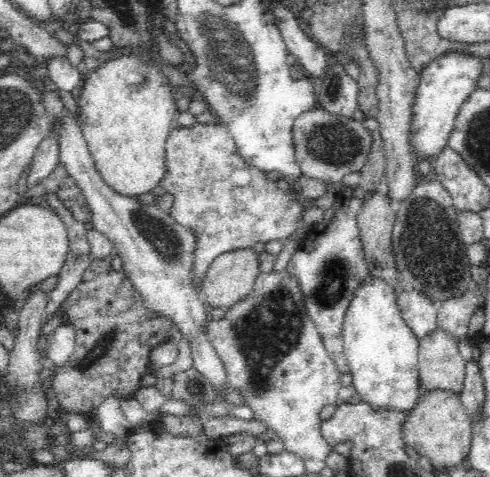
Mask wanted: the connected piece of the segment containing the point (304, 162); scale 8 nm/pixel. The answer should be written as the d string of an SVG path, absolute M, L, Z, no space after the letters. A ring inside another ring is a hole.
M320 105L300 113L291 133L301 175L327 184L340 182L344 176L358 173L364 167L371 151L372 132L364 127L362 121L355 120L354 117L336 116Z

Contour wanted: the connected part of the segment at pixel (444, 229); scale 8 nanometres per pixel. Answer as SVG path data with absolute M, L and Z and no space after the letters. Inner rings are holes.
M435 177L432 180L422 180L416 183L412 194L396 206L395 225L393 226L392 248L395 265L399 268L400 276L406 287L412 288L426 295L433 302L443 302L462 296L468 288L474 288L474 281L470 275L471 262L466 253L466 244L459 237L459 222L457 208L453 205L452 195Z

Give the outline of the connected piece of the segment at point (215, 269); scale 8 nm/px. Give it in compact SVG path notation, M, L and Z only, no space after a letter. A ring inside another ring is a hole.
M240 248L240 250L225 252L217 256L209 264L208 270L200 282L200 292L209 309L222 308L227 310L235 302L242 300L253 291L256 277L261 273L258 256L259 253L251 248Z

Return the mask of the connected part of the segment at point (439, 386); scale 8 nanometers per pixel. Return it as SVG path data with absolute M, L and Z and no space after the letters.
M439 326L419 342L419 378L422 393L451 391L460 394L463 390L467 362L458 352L458 340L444 332Z

